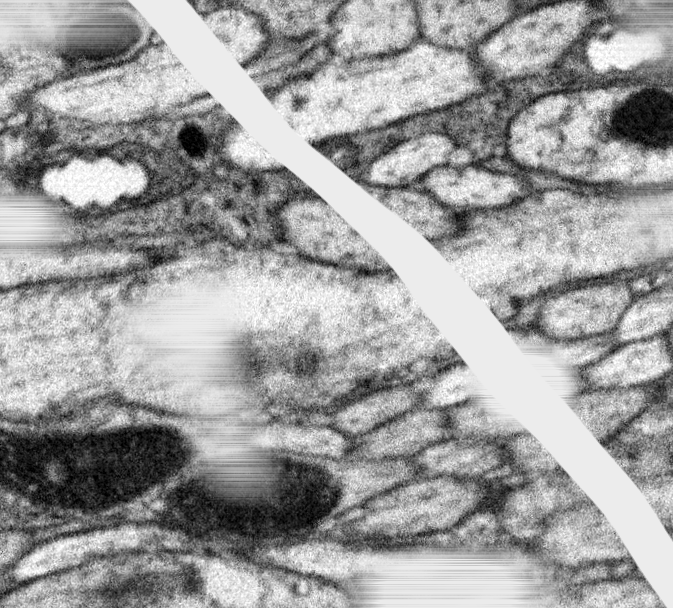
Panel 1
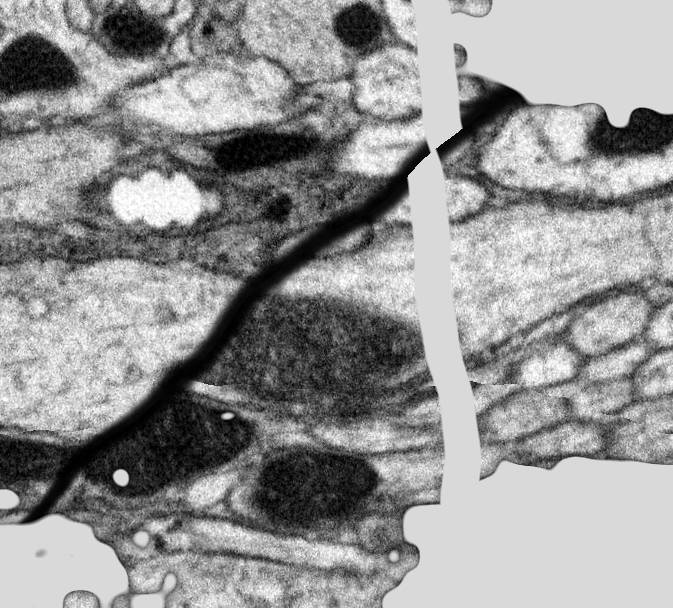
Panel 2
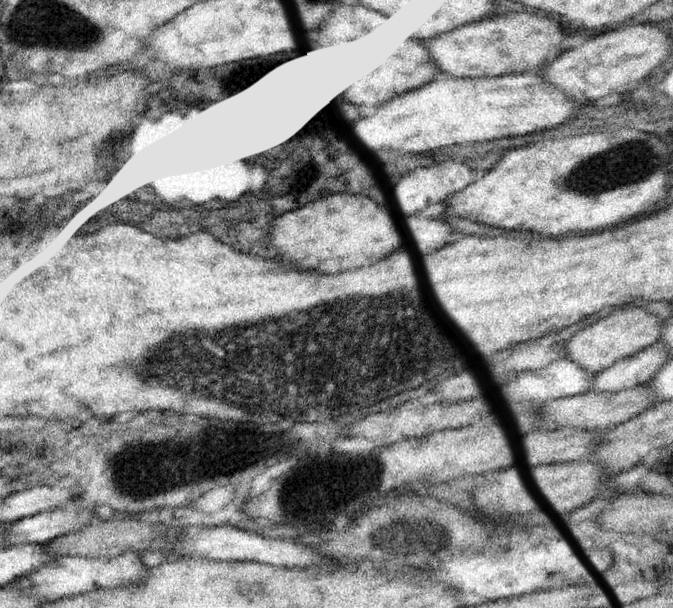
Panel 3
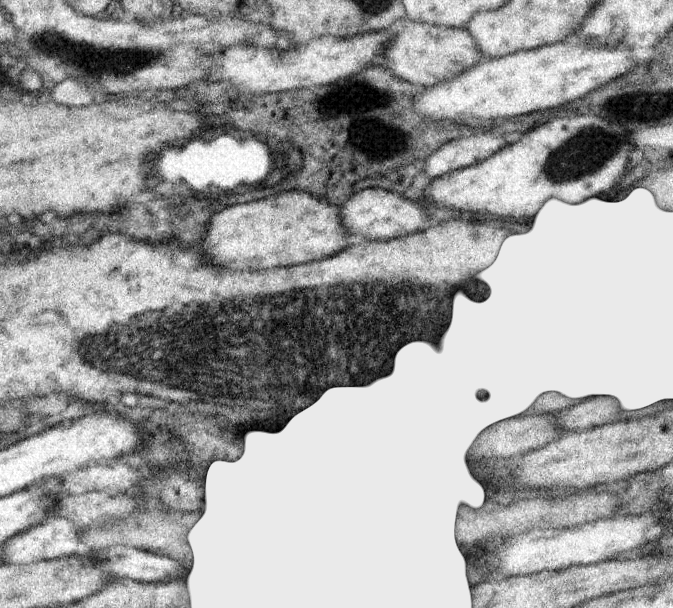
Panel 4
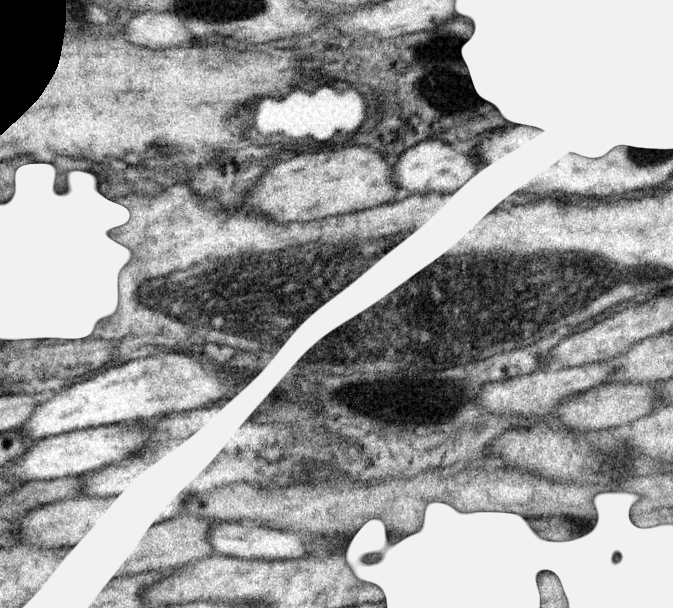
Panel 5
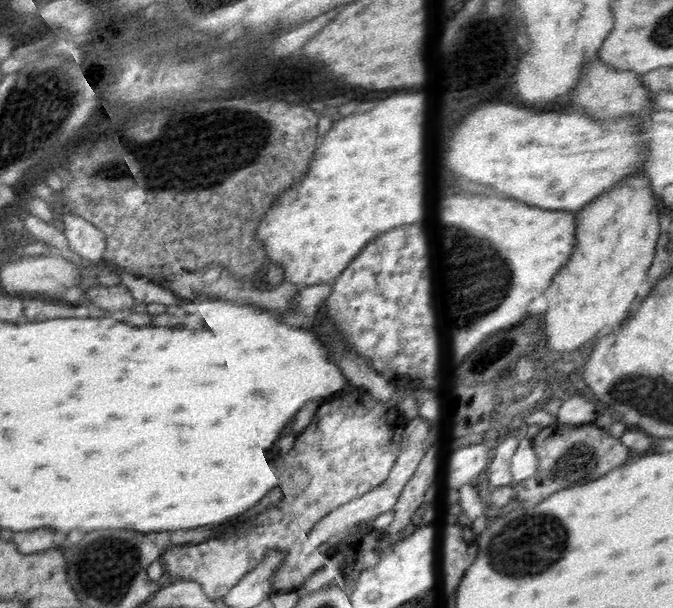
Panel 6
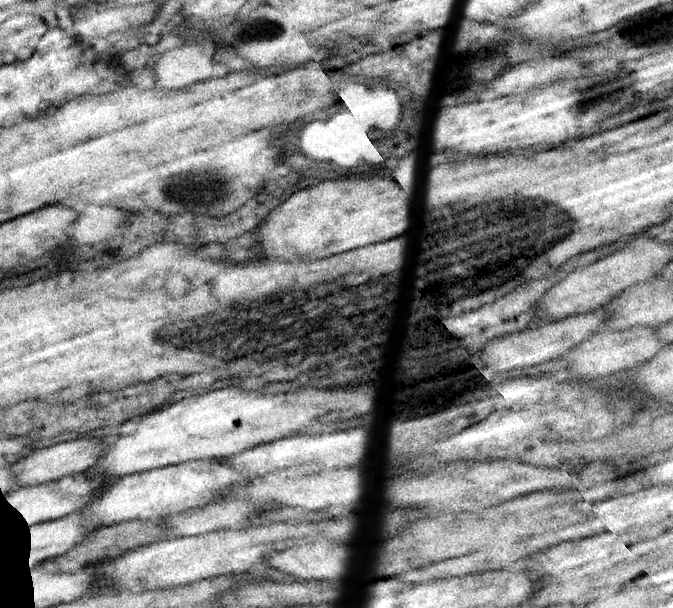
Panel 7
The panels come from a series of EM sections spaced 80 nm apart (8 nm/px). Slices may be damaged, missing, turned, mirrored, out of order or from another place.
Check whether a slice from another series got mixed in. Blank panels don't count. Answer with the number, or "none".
6

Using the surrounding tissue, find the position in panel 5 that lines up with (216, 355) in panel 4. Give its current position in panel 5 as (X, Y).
(279, 305)

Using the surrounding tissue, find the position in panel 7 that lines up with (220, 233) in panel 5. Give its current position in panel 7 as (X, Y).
(250, 270)

